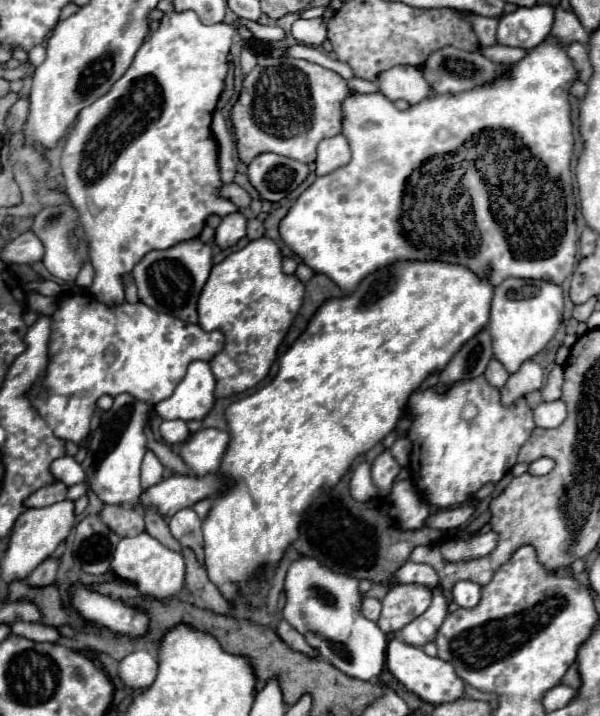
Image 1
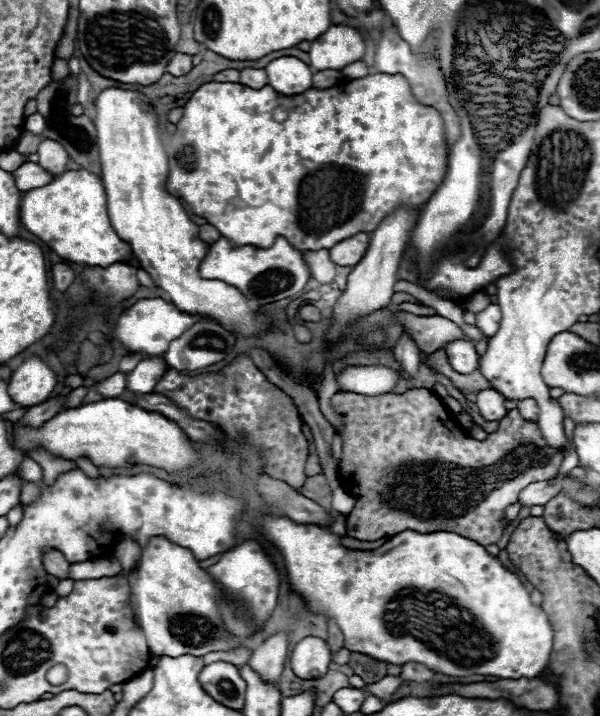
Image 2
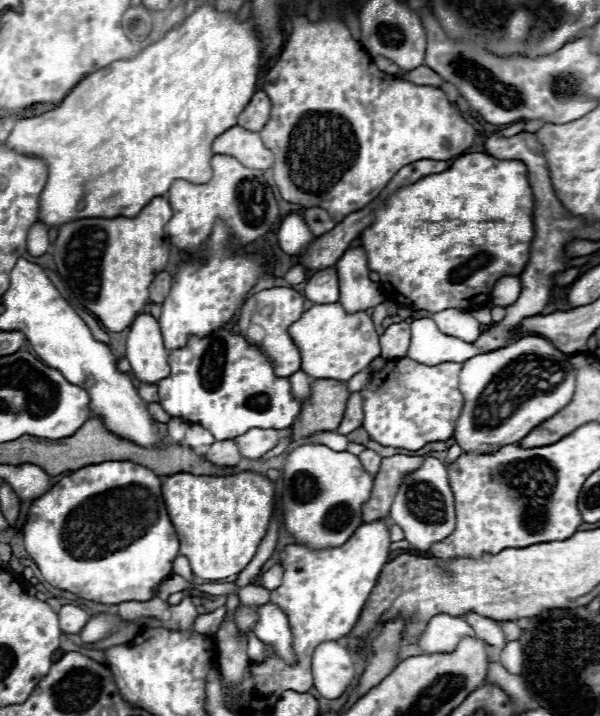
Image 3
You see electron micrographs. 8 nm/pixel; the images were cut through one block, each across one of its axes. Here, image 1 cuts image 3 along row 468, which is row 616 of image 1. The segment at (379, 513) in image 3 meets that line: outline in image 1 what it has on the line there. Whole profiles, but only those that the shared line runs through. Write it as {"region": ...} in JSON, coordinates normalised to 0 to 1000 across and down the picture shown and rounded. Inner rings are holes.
{"region":[[[693,816],[657,818],[640,832],[640,852],[630,863],[630,874],[640,885],[670,880],[690,860],[700,860],[717,846],[717,821]]]}

